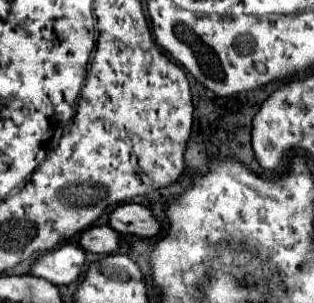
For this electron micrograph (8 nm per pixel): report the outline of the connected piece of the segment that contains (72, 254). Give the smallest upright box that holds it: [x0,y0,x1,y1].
[31,245,85,285]

